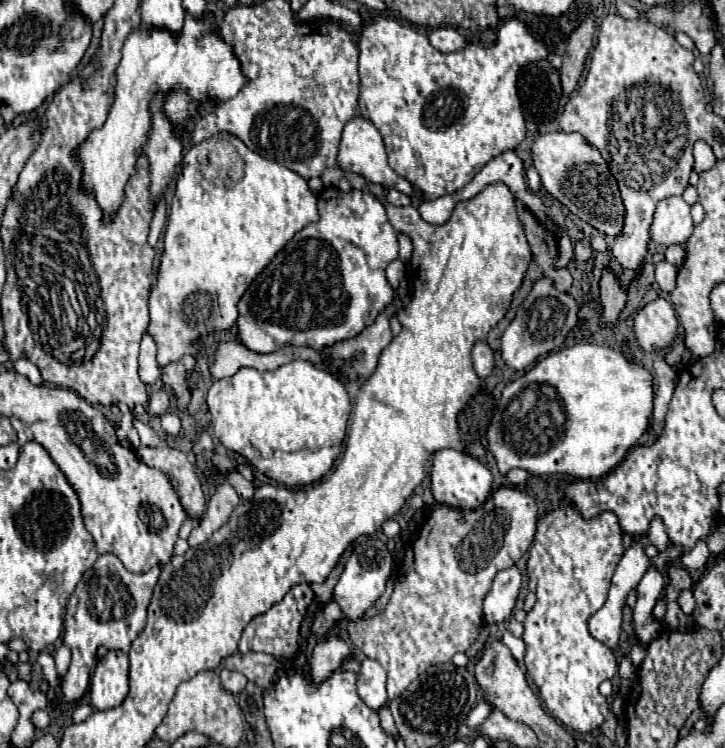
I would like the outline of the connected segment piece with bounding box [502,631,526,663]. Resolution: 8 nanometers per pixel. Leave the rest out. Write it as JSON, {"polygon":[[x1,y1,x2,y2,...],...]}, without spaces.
{"polygon":[[504,633,504,637,502,637,502,643,512,651,512,655,514,655,514,659,518,661,518,663,522,663,522,659,524,659,524,651,526,651,526,645,524,645,524,641,522,639,518,639,518,637,514,637,512,633]]}

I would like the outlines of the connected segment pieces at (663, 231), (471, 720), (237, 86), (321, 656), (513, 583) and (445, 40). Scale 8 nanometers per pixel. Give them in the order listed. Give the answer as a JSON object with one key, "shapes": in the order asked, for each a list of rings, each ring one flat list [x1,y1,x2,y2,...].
{"shapes":[[[668,197,656,205,654,219,650,223,650,239,660,245,682,243,694,229,690,217,690,205,682,197]],[[484,697,472,711,470,711,470,717,468,717,468,725,472,727,472,729,476,729,488,715,490,715,490,711,492,711,492,705,490,705,490,701]],[[186,15,180,37,172,37,170,33,158,29,152,33,134,31,122,47,122,61,116,69,116,75,116,97,104,127,94,131,80,147,80,159,84,165,82,183,94,191,96,201,106,215,112,215,122,203,124,185,130,173,134,173,136,157,146,143,146,133,150,129,148,103,156,91,168,93,164,109,180,129,196,111,196,105,206,97,218,97,218,101,226,101,234,97,246,83,230,45,214,35,212,17,208,21,196,21,190,15]],[[332,637,332,639,318,643,314,647,312,661,310,661,312,681,318,685,324,683,334,671,338,671,344,657,350,657,350,645,344,639]],[[516,565,496,573,492,589,484,601,484,619,488,625,510,619,514,603,520,593,520,585,522,585,522,573]],[[438,27,428,33,428,39,432,47,436,47,442,53,452,53,454,49,462,49,466,45,466,39,452,27]]]}

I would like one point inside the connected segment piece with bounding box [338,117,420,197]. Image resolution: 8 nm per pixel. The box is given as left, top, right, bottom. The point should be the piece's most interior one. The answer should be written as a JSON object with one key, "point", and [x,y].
{"point":[361,151]}

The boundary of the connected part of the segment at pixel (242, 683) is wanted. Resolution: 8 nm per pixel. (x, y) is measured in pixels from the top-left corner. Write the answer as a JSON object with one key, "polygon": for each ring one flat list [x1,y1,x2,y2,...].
{"polygon":[[226,667,220,671,220,681,234,695,238,695,246,687,246,683,248,683,248,679,240,671,230,671]]}

